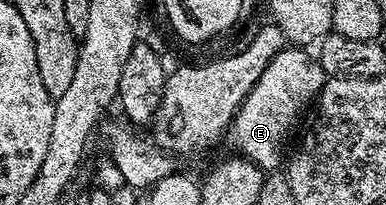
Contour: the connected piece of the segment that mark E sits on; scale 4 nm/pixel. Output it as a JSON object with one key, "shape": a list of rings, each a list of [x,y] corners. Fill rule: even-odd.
{"shape":[[[283,48],[264,68],[260,80],[256,80],[252,92],[248,92],[241,108],[230,121],[228,139],[238,149],[235,151],[263,171],[274,172],[279,169],[283,161],[282,149],[285,148],[298,117],[309,106],[311,109],[312,103],[322,91],[322,85],[326,83],[327,76],[317,57],[310,55],[309,58],[306,54],[309,53],[302,48]]]}

